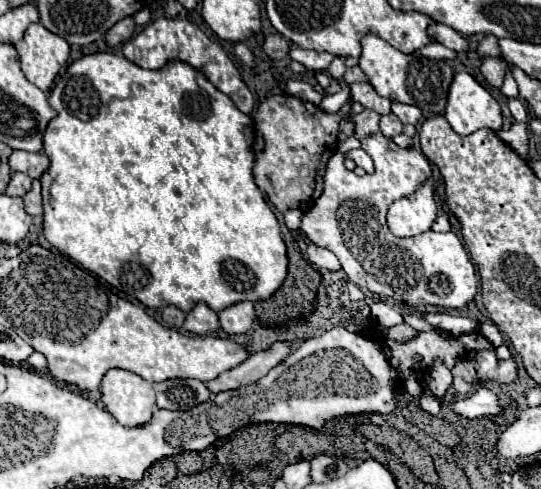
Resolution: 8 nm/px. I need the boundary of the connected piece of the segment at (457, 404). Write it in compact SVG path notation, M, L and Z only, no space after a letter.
M478 388L474 394L466 398L456 398L456 400L446 400L444 396L434 396L434 398L440 404L446 404L454 414L470 418L470 420L502 412L502 408L498 406L498 398L488 388Z

